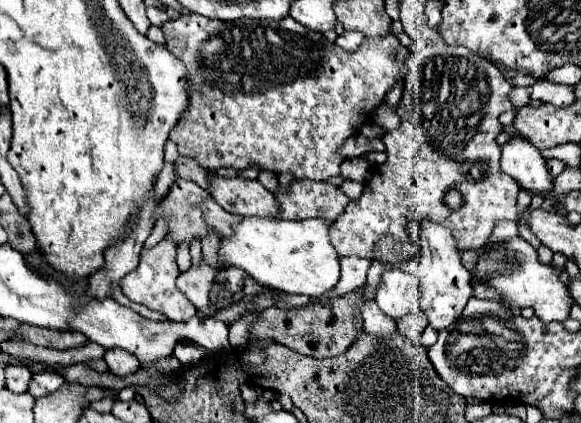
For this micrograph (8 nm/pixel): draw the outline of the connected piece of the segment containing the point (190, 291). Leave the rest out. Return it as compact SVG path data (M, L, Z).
M202 263L200 267L190 267L186 273L182 273L178 279L176 279L176 287L198 307L198 309L204 309L210 299L208 299L208 293L210 293L210 287L214 283L214 277L216 277L218 269L212 269L208 267L208 263Z

